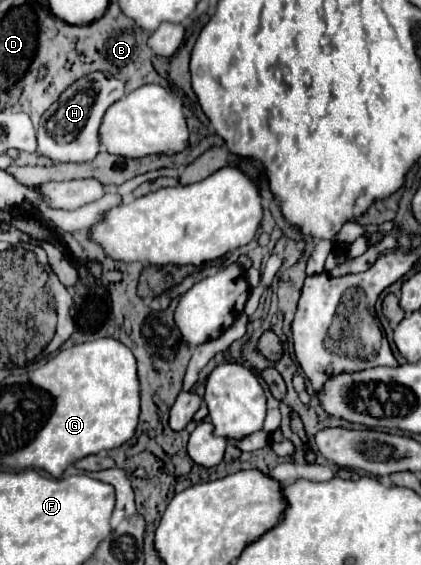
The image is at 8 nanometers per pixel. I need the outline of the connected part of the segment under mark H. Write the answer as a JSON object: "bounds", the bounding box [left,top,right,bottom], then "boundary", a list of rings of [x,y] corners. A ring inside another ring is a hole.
{"bounds":[37,73,123,163],"boundary":[[[89,73],[81,77],[71,87],[63,91],[63,95],[43,113],[37,129],[39,151],[57,161],[57,163],[85,163],[95,159],[99,153],[99,125],[105,111],[123,97],[123,83],[117,79],[109,79],[101,73]]]}

